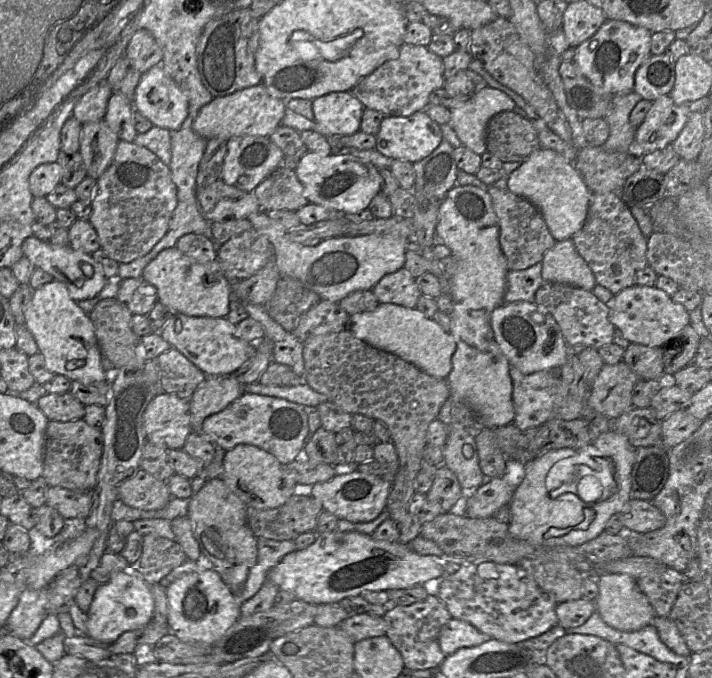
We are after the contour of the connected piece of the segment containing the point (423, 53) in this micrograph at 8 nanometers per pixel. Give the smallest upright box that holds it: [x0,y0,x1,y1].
[351,44,444,116]

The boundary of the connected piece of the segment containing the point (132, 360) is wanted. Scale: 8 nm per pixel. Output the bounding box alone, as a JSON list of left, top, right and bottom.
[89,298,147,369]

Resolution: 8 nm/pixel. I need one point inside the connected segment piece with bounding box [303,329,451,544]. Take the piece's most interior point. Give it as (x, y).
(360, 379)

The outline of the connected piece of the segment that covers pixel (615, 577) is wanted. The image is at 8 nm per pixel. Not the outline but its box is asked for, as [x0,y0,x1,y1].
[594,573,656,631]

